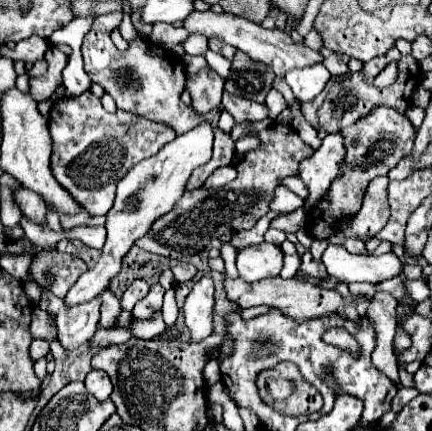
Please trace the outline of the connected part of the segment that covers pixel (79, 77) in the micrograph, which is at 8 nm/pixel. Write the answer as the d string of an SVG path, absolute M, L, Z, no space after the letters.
M80 54L68 56L68 64L62 70L62 80L66 86L66 96L78 96L78 94L90 90L92 80L88 80L88 74L84 72Z

